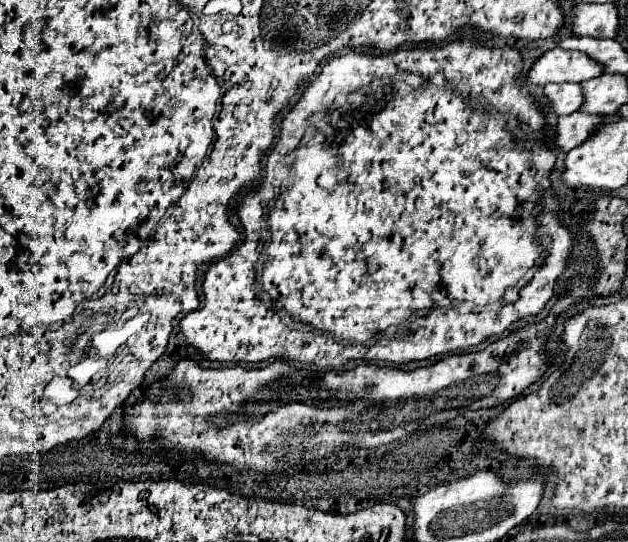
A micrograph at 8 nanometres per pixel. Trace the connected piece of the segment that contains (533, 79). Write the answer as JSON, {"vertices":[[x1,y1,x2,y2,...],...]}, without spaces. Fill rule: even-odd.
{"vertices":[[556,46,532,64,526,80,536,86,546,86,548,82,582,82,598,74,602,74,602,66,586,54,568,52]]}

